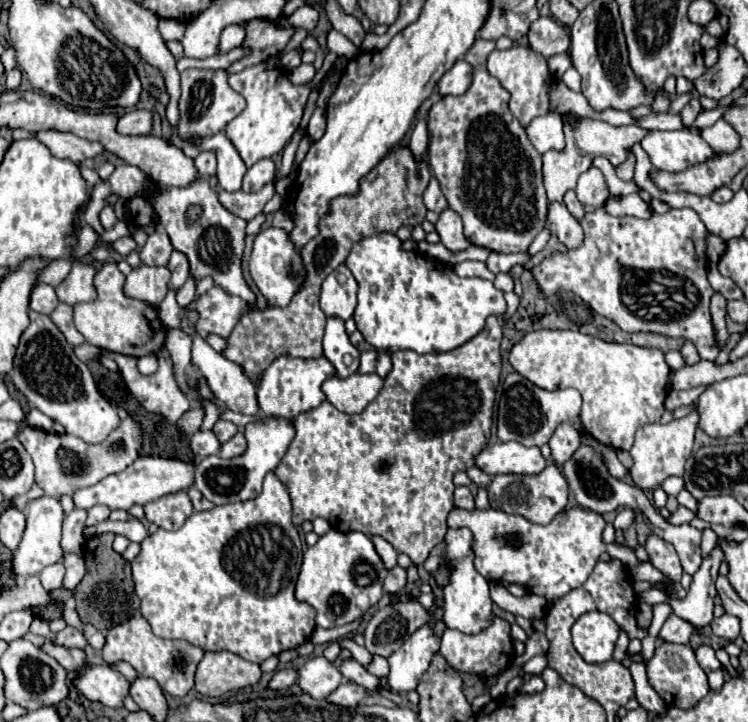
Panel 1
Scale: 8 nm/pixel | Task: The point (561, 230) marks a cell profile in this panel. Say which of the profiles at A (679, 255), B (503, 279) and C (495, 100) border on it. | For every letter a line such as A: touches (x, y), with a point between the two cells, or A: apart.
A: touches (583, 237)
B: apart
C: touches (546, 213)

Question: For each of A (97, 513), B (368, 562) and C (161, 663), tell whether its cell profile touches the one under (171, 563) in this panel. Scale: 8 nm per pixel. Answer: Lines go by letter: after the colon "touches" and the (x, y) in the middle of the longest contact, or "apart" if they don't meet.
A: apart
B: touches (300, 600)
C: touches (167, 637)

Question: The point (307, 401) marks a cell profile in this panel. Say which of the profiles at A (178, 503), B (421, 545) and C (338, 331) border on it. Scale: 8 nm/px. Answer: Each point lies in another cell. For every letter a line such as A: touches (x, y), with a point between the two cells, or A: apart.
A: apart
B: touches (310, 409)
C: touches (330, 363)

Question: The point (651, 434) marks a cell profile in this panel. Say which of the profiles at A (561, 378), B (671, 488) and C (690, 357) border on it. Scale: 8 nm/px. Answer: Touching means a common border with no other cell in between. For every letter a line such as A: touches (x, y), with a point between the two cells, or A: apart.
A: touches (638, 429)
B: touches (671, 476)
C: apart

